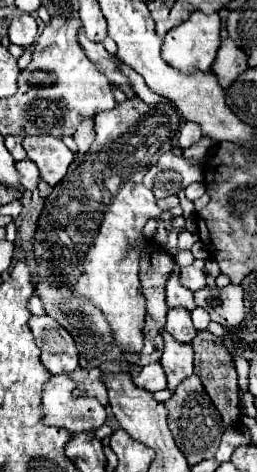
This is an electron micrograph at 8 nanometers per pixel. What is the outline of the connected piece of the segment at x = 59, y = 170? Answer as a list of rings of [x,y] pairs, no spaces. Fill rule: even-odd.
[[[51,135],[25,137],[23,149],[27,151],[27,157],[39,167],[41,179],[47,181],[51,187],[55,187],[63,179],[75,157],[61,139]]]

